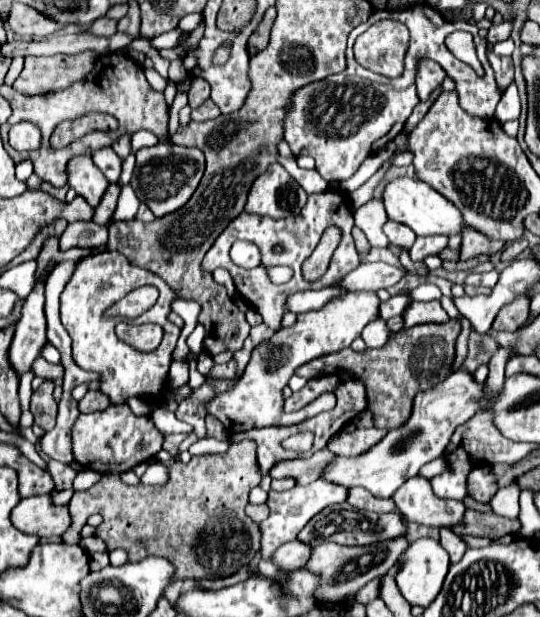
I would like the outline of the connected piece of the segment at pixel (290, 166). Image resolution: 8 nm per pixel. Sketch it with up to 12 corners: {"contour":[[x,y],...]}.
{"contour":[[280,158],[278,162],[308,192],[328,190],[318,170],[306,170],[296,158]]}

